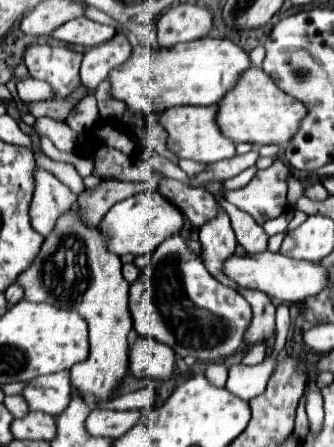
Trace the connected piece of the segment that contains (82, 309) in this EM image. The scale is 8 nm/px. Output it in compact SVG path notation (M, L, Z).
M76 207L62 215L54 231L44 239L44 245L16 283L24 287L24 299L34 303L50 303L60 309L72 309L80 313L88 323L90 355L86 361L70 369L72 387L90 395L96 401L112 399L114 389L120 385L128 371L128 333L132 331L132 319L128 311L128 289L124 281L120 257L106 249L106 241L98 227L88 227L78 219Z

